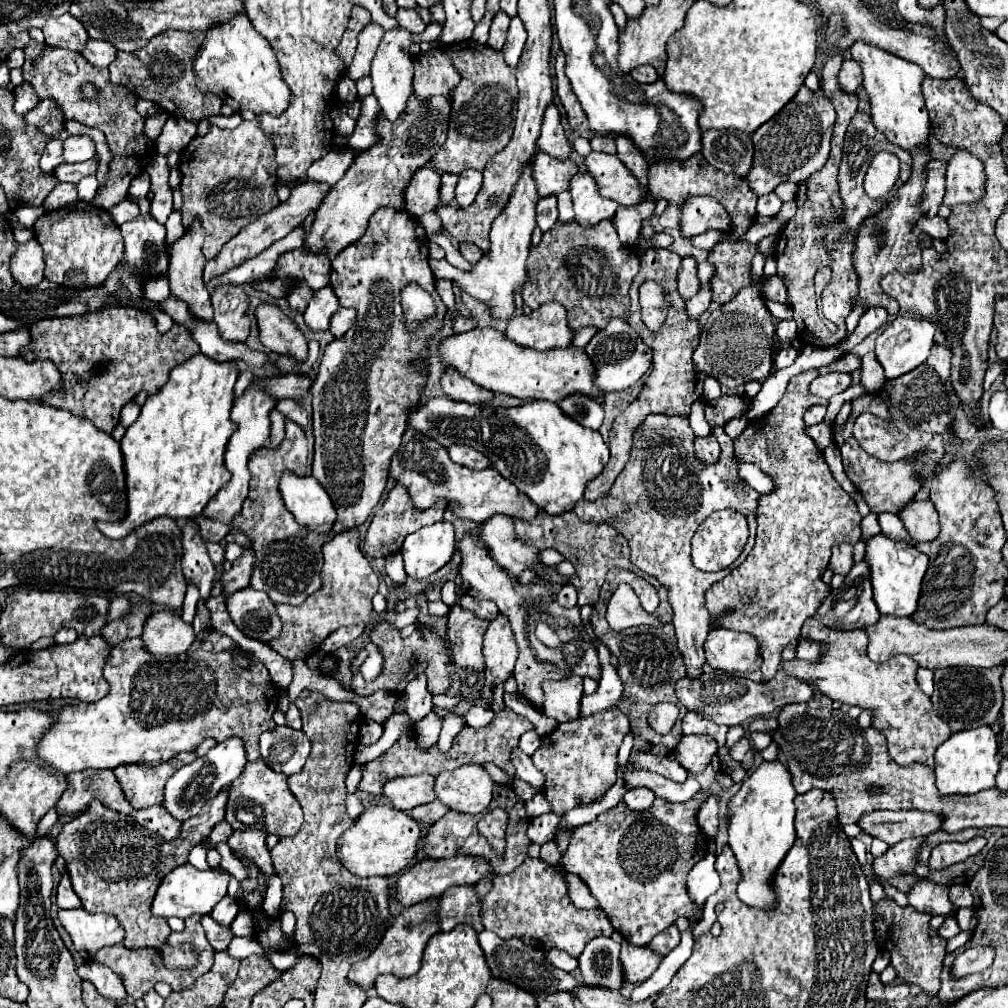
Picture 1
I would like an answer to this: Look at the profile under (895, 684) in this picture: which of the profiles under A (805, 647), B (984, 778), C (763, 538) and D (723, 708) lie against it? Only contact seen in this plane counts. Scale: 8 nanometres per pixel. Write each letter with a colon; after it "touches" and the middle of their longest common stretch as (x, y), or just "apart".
A: touches (820, 655)
B: touches (937, 748)
C: touches (803, 624)
D: touches (794, 674)

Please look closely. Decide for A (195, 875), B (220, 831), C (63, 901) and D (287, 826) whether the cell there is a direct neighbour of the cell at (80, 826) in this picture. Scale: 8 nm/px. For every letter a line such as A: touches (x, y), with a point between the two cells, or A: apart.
A: touches (158, 887)
B: touches (213, 827)
C: touches (74, 889)
D: touches (225, 803)

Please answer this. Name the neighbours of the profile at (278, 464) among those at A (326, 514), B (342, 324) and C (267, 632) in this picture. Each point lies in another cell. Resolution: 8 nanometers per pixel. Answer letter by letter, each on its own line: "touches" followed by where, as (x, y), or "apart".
A: touches (289, 510)
B: apart
C: touches (264, 592)

